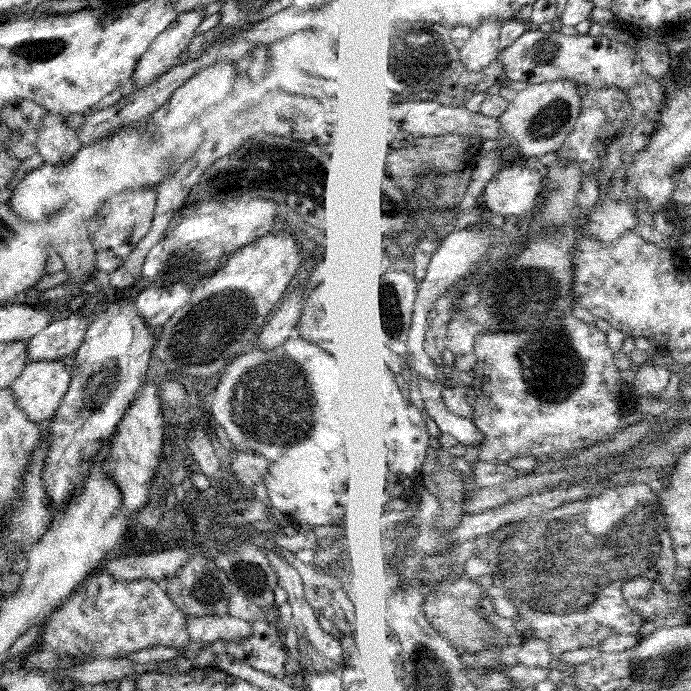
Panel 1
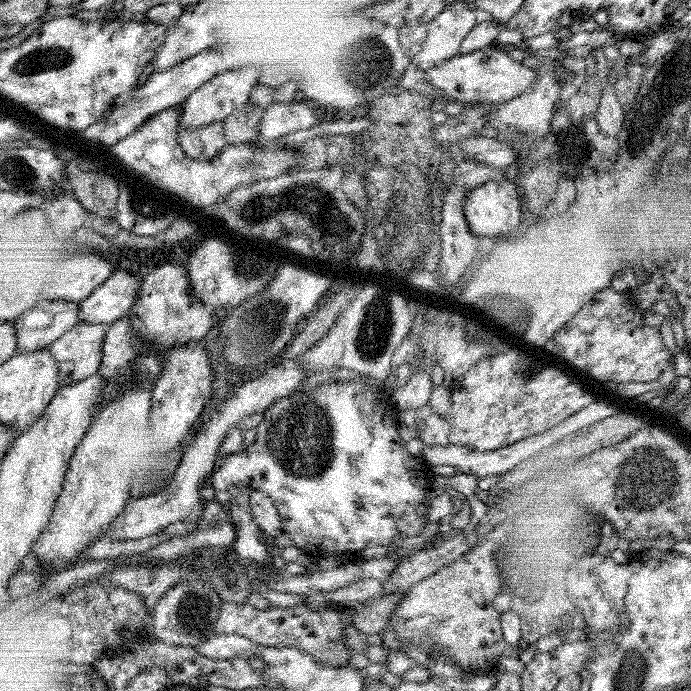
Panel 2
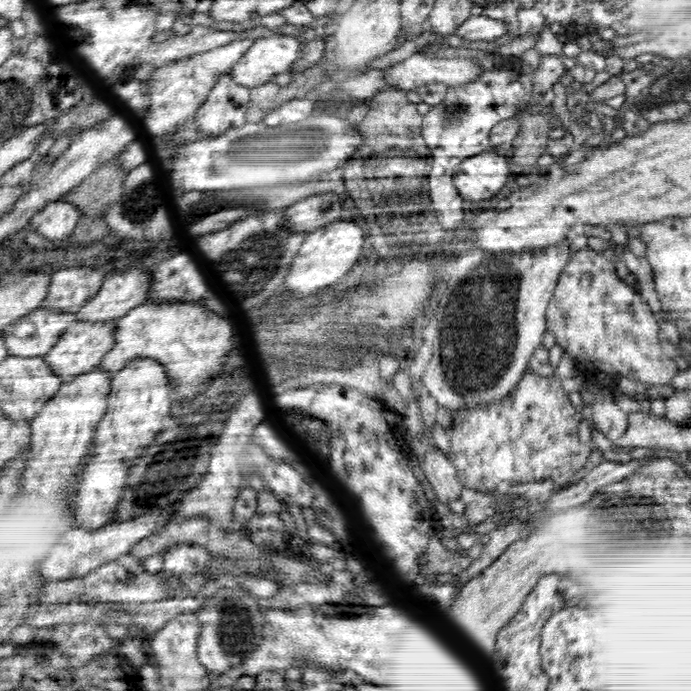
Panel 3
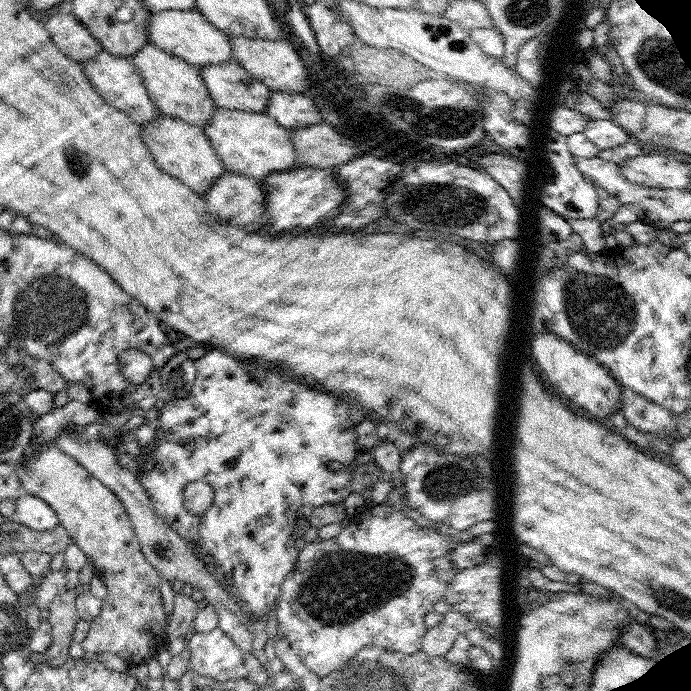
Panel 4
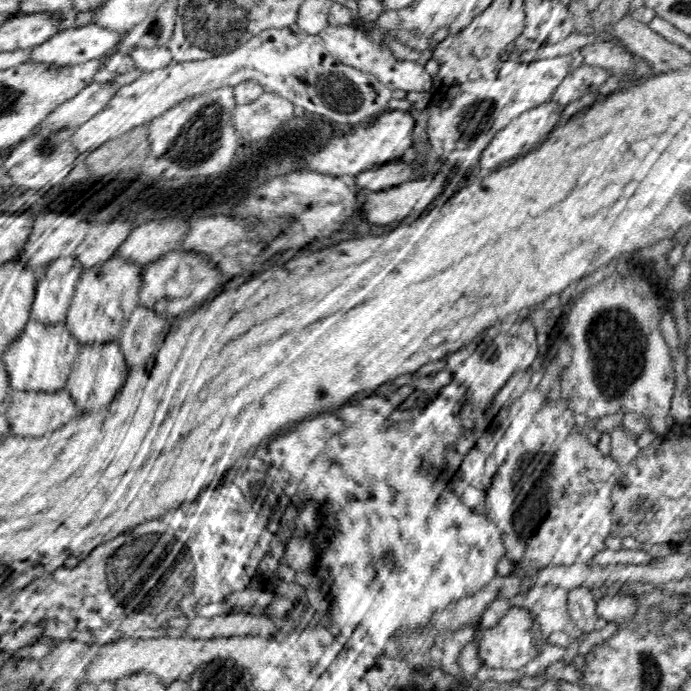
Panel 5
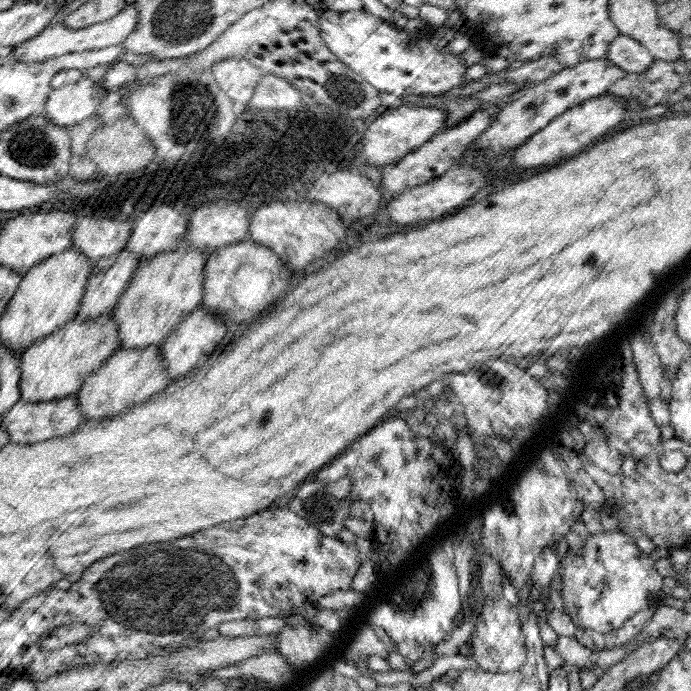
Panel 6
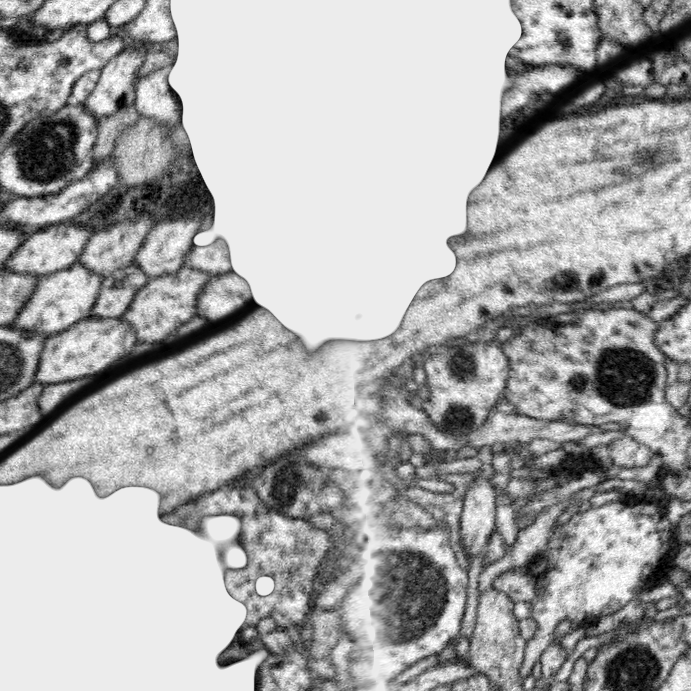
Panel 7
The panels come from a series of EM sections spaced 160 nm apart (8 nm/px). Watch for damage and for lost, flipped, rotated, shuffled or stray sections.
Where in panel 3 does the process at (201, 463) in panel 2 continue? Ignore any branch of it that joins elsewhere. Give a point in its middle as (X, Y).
(79, 552)

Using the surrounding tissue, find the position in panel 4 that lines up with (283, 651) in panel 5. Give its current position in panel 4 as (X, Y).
(58, 461)

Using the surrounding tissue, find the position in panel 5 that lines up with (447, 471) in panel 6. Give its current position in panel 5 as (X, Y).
(424, 461)

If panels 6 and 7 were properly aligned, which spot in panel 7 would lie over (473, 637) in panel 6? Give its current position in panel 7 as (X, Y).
(472, 626)

